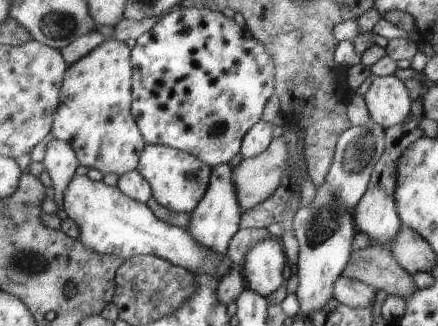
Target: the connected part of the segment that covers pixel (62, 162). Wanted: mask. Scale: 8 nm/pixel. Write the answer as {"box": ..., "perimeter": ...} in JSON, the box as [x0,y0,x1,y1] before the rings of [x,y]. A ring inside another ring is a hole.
{"box":[43,138,81,210],"perimeter":[[[53,138],[43,162],[52,177],[55,201],[60,210],[64,210],[67,191],[76,179],[77,171],[81,167],[77,151],[69,143]]]}

